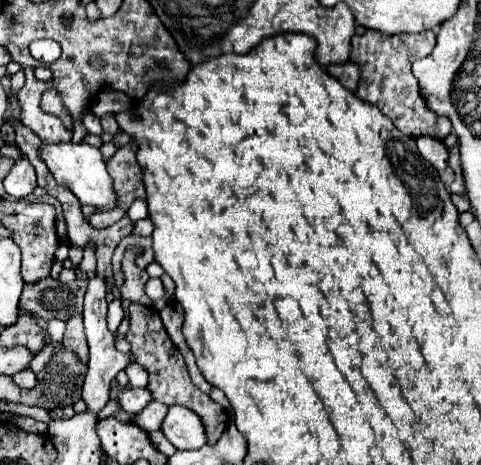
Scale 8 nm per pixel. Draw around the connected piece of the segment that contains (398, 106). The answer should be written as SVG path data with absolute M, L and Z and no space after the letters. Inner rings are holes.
M423 30L419 34L379 34L379 32L365 32L363 36L355 36L351 40L351 56L349 62L361 68L361 80L357 88L357 98L377 106L397 130L405 136L437 136L441 132L443 120L427 108L419 94L419 86L415 76L411 74L411 64L415 58L427 56L435 46L435 34L431 30Z

